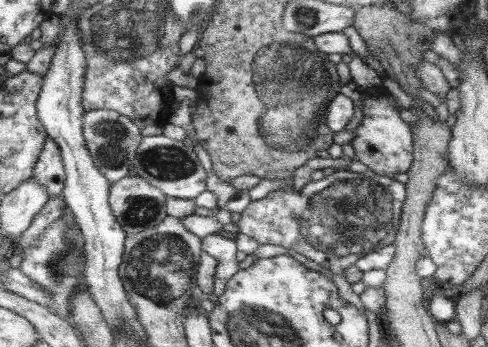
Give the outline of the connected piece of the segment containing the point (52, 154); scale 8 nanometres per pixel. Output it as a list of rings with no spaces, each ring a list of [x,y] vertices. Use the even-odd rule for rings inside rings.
[[[48,136],[43,153],[35,167],[34,178],[50,191],[52,197],[64,192],[67,173],[63,163],[62,147],[59,147],[51,136]]]

